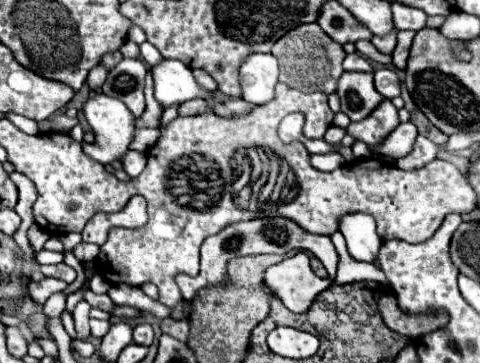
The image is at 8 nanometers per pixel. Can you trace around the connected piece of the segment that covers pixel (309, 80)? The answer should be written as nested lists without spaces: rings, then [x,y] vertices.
[[[299,24],[285,36],[281,36],[271,54],[279,60],[279,82],[303,92],[323,92],[331,94],[337,88],[337,80],[343,74],[343,58],[347,56],[341,44],[335,44],[319,24]]]

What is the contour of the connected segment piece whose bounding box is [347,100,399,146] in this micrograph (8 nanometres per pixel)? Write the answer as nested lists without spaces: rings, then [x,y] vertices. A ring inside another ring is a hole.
[[[383,100],[371,112],[371,116],[363,118],[361,122],[351,122],[347,132],[353,138],[365,142],[367,146],[375,146],[375,144],[381,144],[397,124],[399,124],[397,108],[391,104],[391,100]]]

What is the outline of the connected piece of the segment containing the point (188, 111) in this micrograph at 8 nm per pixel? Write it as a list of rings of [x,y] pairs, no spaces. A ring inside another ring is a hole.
[[[189,100],[187,104],[179,106],[179,116],[197,116],[207,110],[209,110],[209,106],[205,100]]]

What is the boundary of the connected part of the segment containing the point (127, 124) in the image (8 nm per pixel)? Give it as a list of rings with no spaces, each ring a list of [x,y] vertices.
[[[93,94],[83,104],[83,114],[85,114],[85,120],[89,122],[93,134],[95,134],[95,144],[85,144],[85,142],[81,144],[83,152],[89,158],[93,158],[101,164],[109,164],[129,150],[129,142],[131,142],[133,130],[135,130],[135,116],[131,116],[129,108],[123,102],[107,96],[107,94]]]

